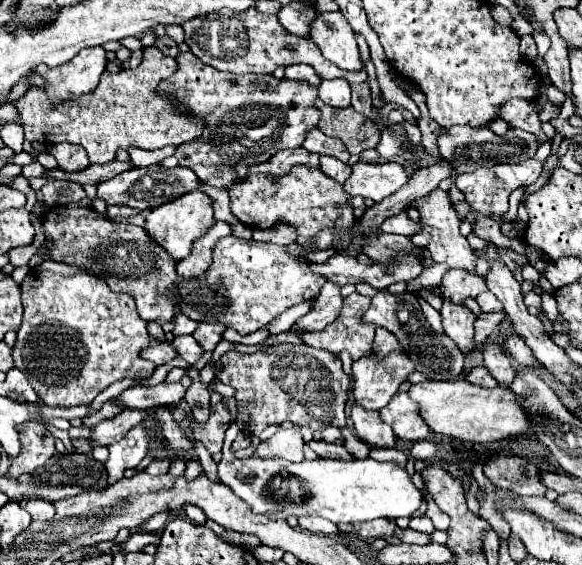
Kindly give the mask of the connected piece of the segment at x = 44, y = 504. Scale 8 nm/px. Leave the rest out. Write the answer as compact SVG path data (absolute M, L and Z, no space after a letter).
M27 498L21 500L21 506L33 516L33 520L49 520L55 514L55 508L51 502L47 500L39 500L39 498Z

